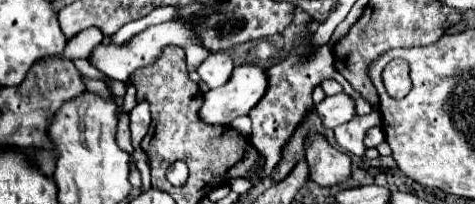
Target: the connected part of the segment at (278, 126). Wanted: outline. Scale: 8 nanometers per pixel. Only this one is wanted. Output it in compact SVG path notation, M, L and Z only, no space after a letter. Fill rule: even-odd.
M306 28L302 30L300 38L296 40L290 56L286 60L280 60L276 62L272 68L268 68L268 92L264 94L264 98L258 102L258 106L248 114L250 120L252 120L252 134L250 134L250 140L252 144L264 154L266 158L266 168L262 170L260 174L260 180L270 176L280 158L282 158L282 150L284 146L288 144L288 140L292 138L292 134L296 132L298 124L306 118L306 114L314 108L314 102L312 102L312 92L318 84L322 84L324 80L336 80L342 84L344 92L356 102L356 116L364 116L364 114L370 114L372 112L372 106L350 86L350 82L346 78L342 78L342 74L338 74L334 70L334 56L332 56L332 50L328 48L328 44L322 44L314 50L306 50L306 46L310 44L310 38L312 38L312 30ZM306 56L306 60L302 60Z

